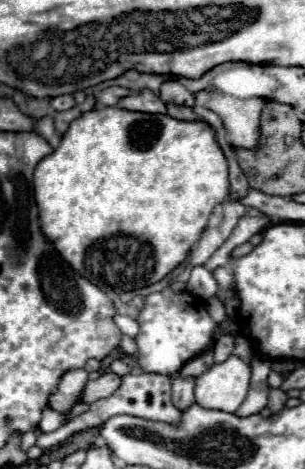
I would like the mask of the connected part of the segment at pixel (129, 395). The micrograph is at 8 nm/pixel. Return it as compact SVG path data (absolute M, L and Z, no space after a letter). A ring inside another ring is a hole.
M142 373L142 375L124 375L122 377L122 385L106 399L98 399L94 403L90 403L88 411L76 415L74 419L70 419L66 425L62 425L60 429L52 431L52 433L42 433L38 437L38 447L42 449L50 449L56 447L58 443L70 439L76 433L84 433L90 431L94 427L100 427L106 419L114 417L114 415L134 415L134 417L142 417L142 419L150 419L150 421L160 421L160 423L170 423L170 425L180 425L180 411L172 405L170 401L170 389L172 389L172 377L168 375L152 375L152 373Z

